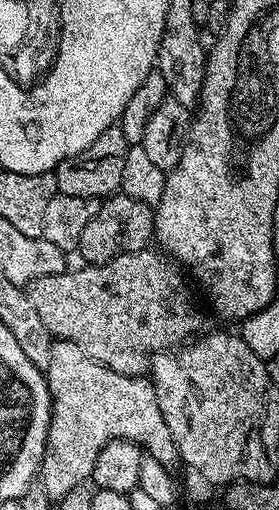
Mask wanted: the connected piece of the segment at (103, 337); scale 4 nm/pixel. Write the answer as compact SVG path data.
M146 250L123 254L106 264L81 266L78 272L66 270L33 279L25 291L52 337L75 342L86 356L119 374L139 376L150 371L151 361L158 352L176 349L202 331L205 320L189 293L188 283L186 273L170 257L157 250Z

